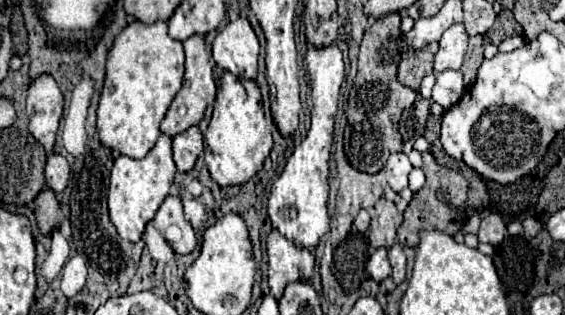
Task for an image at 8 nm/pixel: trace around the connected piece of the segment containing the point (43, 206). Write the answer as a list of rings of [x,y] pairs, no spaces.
[[[45,188],[45,190],[41,190],[37,194],[37,198],[33,200],[33,212],[35,212],[37,224],[39,224],[43,234],[51,232],[65,218],[63,212],[61,212],[61,206],[59,206],[57,194],[53,190],[49,190],[49,188]]]

